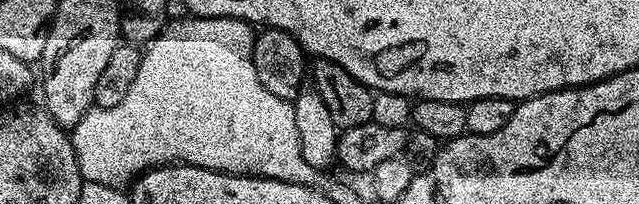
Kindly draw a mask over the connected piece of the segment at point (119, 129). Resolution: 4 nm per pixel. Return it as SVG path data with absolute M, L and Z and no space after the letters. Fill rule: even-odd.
M185 16L169 23L162 33L142 50L140 60L140 72L136 72L136 81L128 88L124 100L116 104L116 108L104 108L99 110L92 108L72 128L70 142L76 152L76 160L80 164L80 172L85 181L92 184L108 184L119 188L126 188L134 179L147 170L156 170L159 166L199 166L215 170L221 174L244 174L252 178L271 178L272 180L284 180L292 184L304 184L317 187L323 171L312 168L301 156L300 138L297 136L295 113L293 102L285 102L280 96L272 96L264 84L260 84L260 76L256 76L256 64L252 64L252 48L256 37L256 30L249 22L241 18L199 18L197 16Z

